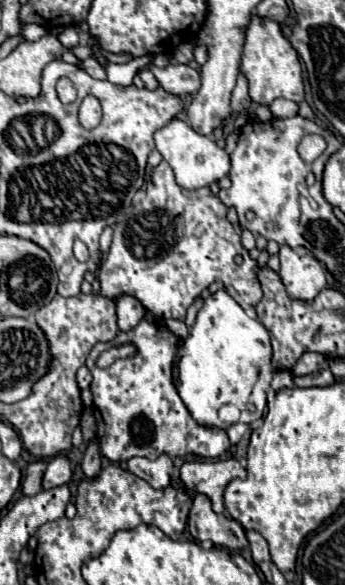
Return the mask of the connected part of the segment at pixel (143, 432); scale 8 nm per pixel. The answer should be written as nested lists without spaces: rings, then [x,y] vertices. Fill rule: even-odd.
[[[141,320],[133,330],[129,330],[129,332],[119,332],[117,334],[117,338],[115,340],[111,340],[111,342],[101,342],[101,344],[97,344],[93,350],[91,350],[91,354],[89,354],[89,358],[87,358],[87,368],[91,370],[91,374],[93,374],[93,382],[91,382],[91,392],[93,392],[93,415],[94,417],[99,418],[98,420],[98,429],[96,436],[99,438],[99,446],[101,446],[101,454],[105,456],[105,458],[109,458],[109,460],[113,460],[113,462],[127,462],[127,460],[131,460],[133,456],[143,456],[143,458],[149,458],[149,460],[155,460],[157,456],[161,456],[161,454],[169,454],[169,456],[187,456],[187,454],[193,454],[193,456],[201,456],[201,458],[219,458],[219,456],[223,456],[225,452],[227,452],[227,448],[231,446],[229,444],[229,438],[227,438],[227,434],[225,434],[225,430],[217,430],[217,428],[205,428],[205,426],[199,426],[193,418],[191,418],[191,414],[189,414],[189,410],[185,408],[185,404],[183,404],[183,400],[179,398],[179,394],[177,394],[177,388],[175,388],[175,384],[173,384],[173,360],[175,360],[175,352],[177,352],[177,336],[173,334],[173,332],[169,332],[165,326],[157,326],[157,324],[149,324],[147,320]],[[115,340],[121,340],[121,342],[117,342],[119,346],[121,344],[133,344],[135,348],[137,348],[137,354],[133,354],[133,356],[129,356],[129,358],[121,358],[121,360],[115,360],[109,368],[97,368],[95,366],[95,360],[97,360],[97,356],[101,354],[101,352],[105,352],[105,350],[109,350],[109,348],[113,348],[113,346],[117,346],[115,344]]]

